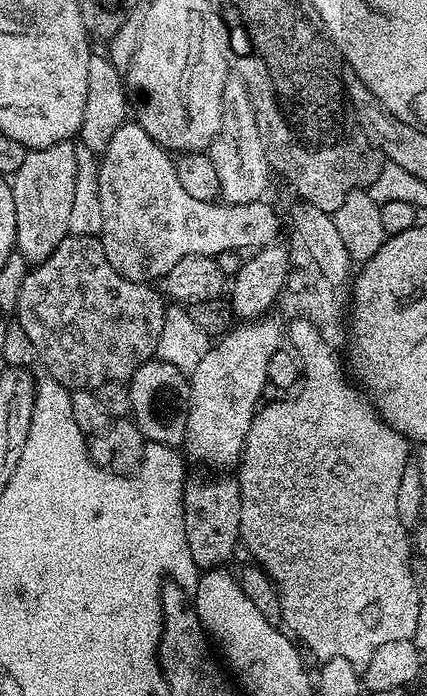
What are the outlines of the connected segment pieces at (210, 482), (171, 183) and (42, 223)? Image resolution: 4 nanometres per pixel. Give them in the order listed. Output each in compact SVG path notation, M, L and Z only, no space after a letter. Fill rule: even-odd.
M198 474L185 481L183 497L183 524L190 554L202 570L227 565L236 546L240 544L241 494L240 485L232 477L222 478L220 474L212 479Z
M125 122L120 126L114 138L110 138L110 146L99 157L99 161L98 199L102 202L102 230L99 238L104 243L106 258L110 258L110 266L114 266L114 270L118 270L118 274L127 280L160 282L178 262L188 256L214 258L222 254L222 250L259 250L277 243L280 216L267 204L267 199L229 204L199 200L186 194L182 182L178 182L176 160L167 148L154 142L154 138L150 138L150 134L146 134L140 124Z
M72 142L28 150L25 162L10 176L14 214L18 214L16 246L29 265L35 266L50 258L58 250L58 242L70 234L77 178L78 158L76 144Z

